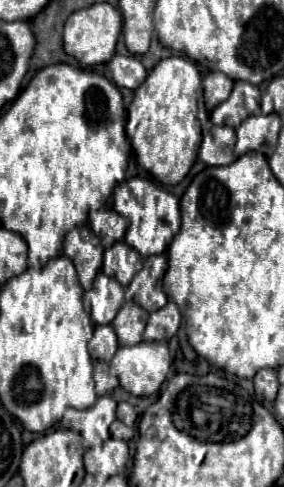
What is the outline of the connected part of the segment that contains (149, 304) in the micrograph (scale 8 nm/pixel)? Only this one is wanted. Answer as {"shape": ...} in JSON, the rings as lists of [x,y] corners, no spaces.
{"shape":[[[146,257],[142,271],[138,271],[128,285],[132,299],[138,301],[146,311],[158,311],[168,303],[168,297],[162,291],[162,275],[166,271],[164,257]]]}

